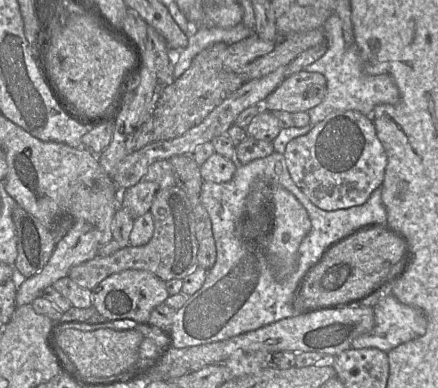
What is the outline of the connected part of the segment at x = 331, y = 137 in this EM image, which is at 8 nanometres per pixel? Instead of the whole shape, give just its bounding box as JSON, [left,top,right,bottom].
[284,110,387,211]

